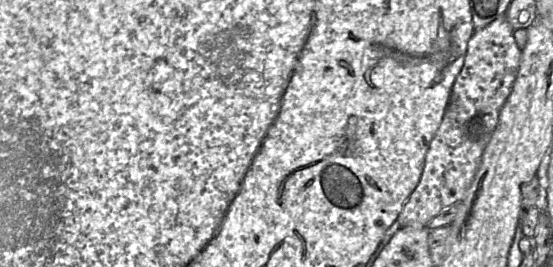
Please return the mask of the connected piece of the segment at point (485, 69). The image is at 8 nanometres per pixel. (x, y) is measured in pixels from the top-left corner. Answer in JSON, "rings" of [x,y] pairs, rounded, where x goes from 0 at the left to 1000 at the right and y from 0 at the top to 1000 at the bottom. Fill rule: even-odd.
{"rings":[[[906,64],[852,135],[839,243],[770,573],[759,678],[720,809],[723,854],[772,850],[801,783],[839,742],[935,288],[944,191],[933,165],[928,116],[917,67]]]}

